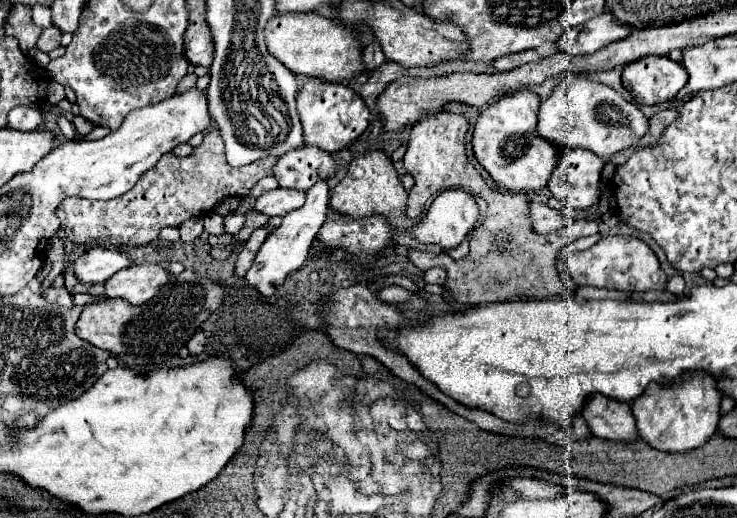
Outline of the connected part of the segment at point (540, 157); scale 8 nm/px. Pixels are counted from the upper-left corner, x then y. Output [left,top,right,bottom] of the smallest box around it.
[471,90,557,192]

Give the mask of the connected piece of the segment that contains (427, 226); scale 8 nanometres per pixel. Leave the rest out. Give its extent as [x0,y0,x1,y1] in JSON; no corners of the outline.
[411,190,479,250]

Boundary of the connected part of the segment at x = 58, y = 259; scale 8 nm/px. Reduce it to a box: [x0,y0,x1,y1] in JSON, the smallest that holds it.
[42,236,65,287]

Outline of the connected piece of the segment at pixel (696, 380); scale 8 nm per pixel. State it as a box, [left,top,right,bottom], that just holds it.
[631,374,721,452]

